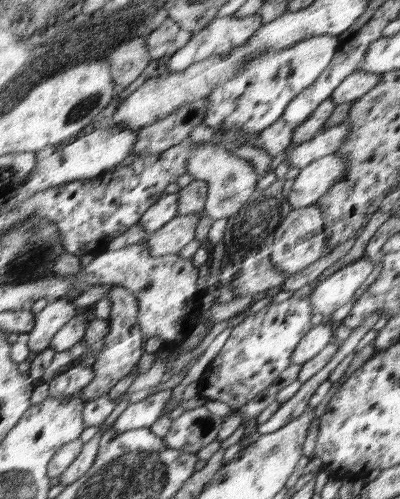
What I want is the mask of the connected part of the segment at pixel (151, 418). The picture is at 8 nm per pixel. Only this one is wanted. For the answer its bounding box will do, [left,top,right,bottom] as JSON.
[115,390,171,434]

